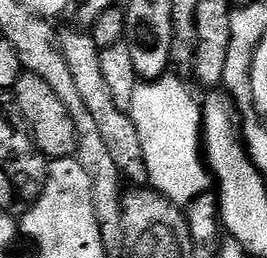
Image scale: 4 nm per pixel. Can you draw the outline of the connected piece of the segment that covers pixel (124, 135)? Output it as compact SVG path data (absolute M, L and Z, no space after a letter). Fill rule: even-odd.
M68 26L65 29L65 32L59 33L62 58L66 58L66 66L70 66L70 75L74 77L78 95L82 98L82 106L90 109L90 114L104 139L104 145L110 149L110 158L114 158L121 177L125 181L133 180L131 182L133 185L143 185L148 179L148 171L142 154L142 138L138 138L138 126L134 126L131 115L118 110L118 105L114 103L114 98L110 95L110 90L102 75L100 48L87 31L75 26Z

